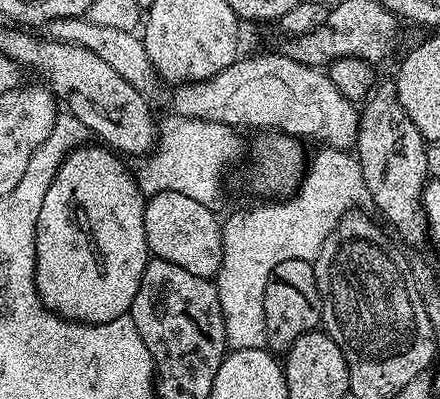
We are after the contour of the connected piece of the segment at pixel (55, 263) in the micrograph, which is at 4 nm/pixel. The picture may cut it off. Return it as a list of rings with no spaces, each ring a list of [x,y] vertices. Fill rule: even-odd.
[[[86,143],[79,149],[70,151],[65,162],[57,168],[55,179],[51,179],[51,187],[47,187],[47,195],[43,199],[43,208],[39,210],[39,223],[35,227],[35,288],[41,303],[49,308],[58,317],[65,317],[68,321],[82,321],[85,325],[111,323],[111,319],[126,316],[133,305],[135,291],[139,291],[139,283],[143,279],[143,271],[151,259],[147,235],[143,227],[145,214],[146,194],[138,187],[134,174],[129,173],[127,166],[121,162],[122,158],[114,150],[101,143]]]

